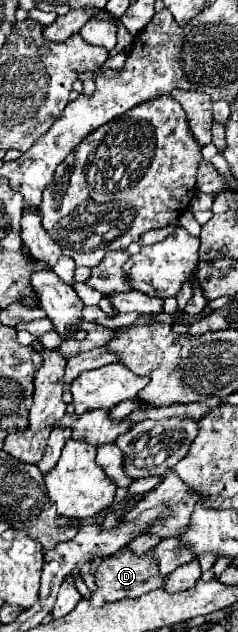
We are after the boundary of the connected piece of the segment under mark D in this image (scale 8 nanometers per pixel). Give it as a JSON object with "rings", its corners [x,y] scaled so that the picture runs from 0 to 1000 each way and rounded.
{"rings":[[[500,870],[492,877],[441,883],[433,892],[416,896],[416,902],[399,905],[399,918],[408,918],[416,930],[408,930],[408,937],[382,940],[382,956],[433,956],[433,953],[508,949],[508,946],[576,946],[609,937],[676,930],[676,924],[685,924],[685,915],[660,905],[634,873],[576,880],[550,870]]]}

